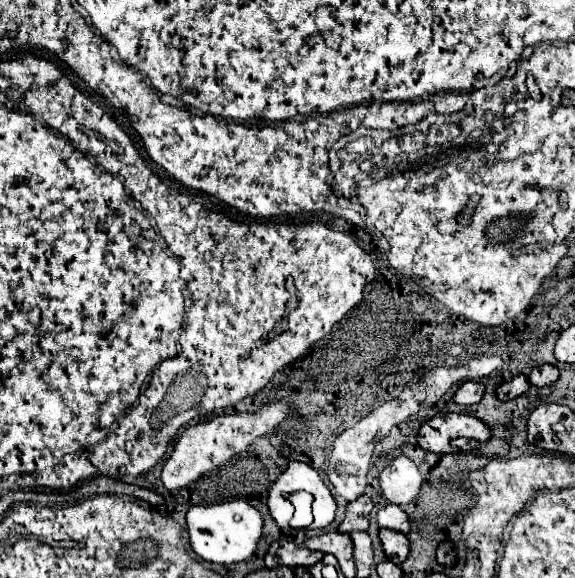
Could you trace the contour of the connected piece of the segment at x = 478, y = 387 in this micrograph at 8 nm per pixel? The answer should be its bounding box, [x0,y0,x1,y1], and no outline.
[454,380,486,404]

